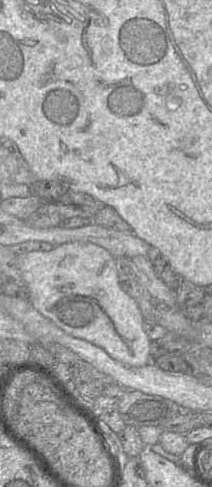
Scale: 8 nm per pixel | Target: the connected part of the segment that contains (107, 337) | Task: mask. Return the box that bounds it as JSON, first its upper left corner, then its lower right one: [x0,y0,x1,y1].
[17,243,151,367]

